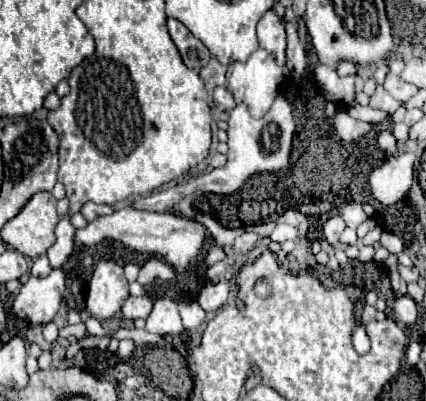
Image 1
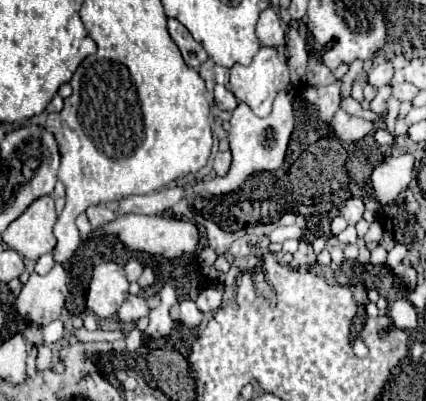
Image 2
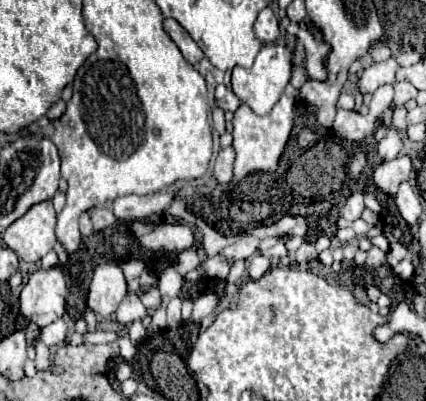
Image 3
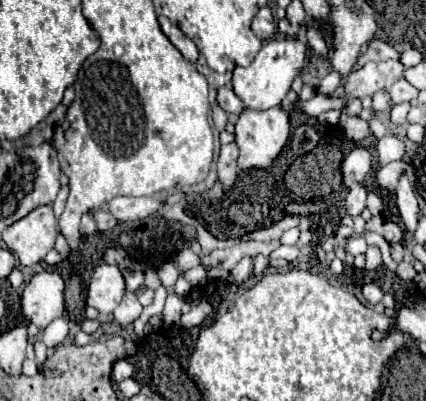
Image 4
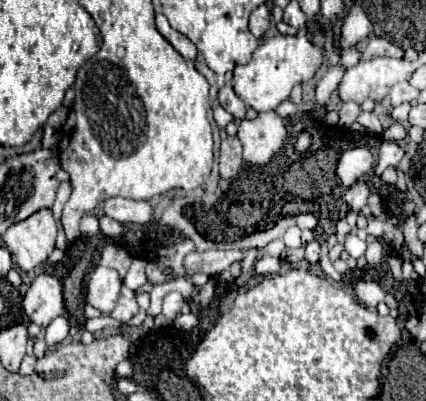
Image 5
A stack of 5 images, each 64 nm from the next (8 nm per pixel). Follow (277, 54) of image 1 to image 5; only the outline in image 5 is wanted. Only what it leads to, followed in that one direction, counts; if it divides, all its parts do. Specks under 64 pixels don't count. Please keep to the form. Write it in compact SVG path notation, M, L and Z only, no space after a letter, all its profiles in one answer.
M262 4L258 6L252 14L250 14L250 32L256 36L256 38L264 38L266 30L270 28L270 12L268 8Z

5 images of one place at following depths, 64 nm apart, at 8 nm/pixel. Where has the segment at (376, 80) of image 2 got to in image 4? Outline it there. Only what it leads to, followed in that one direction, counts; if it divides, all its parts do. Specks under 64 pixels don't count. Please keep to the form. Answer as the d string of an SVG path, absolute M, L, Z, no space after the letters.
M398 60L366 62L364 68L352 70L344 82L346 98L372 96L378 90L388 90L398 78L402 78L404 66Z

